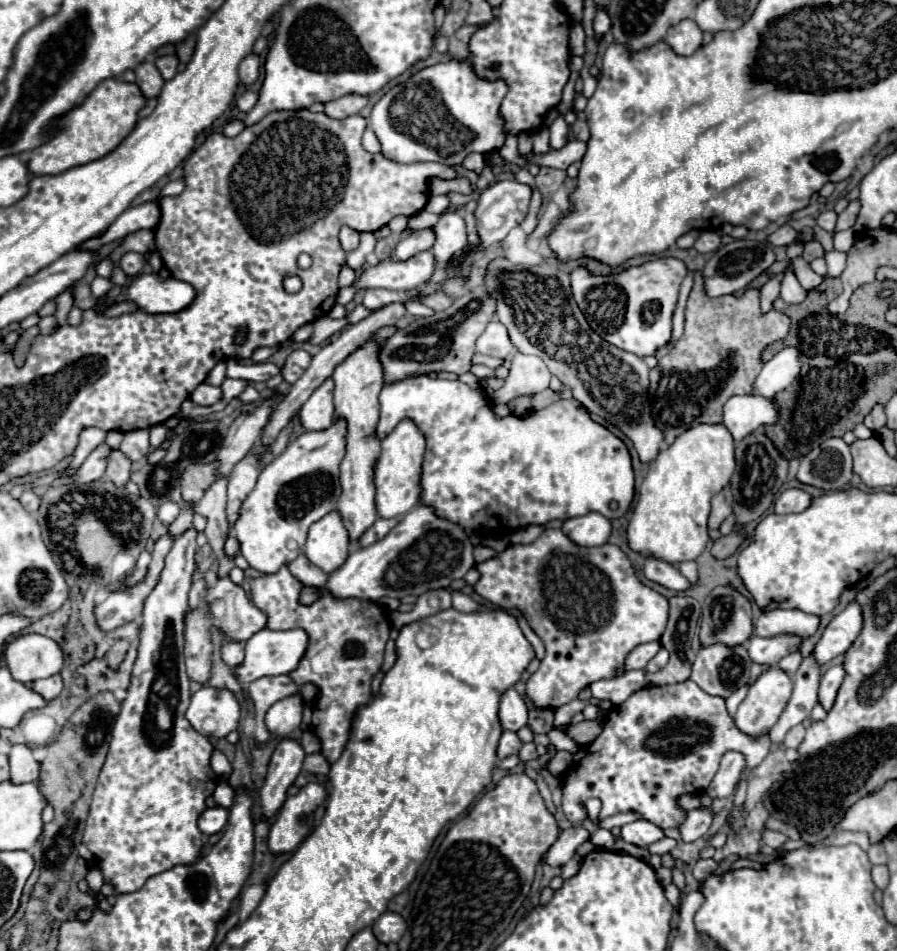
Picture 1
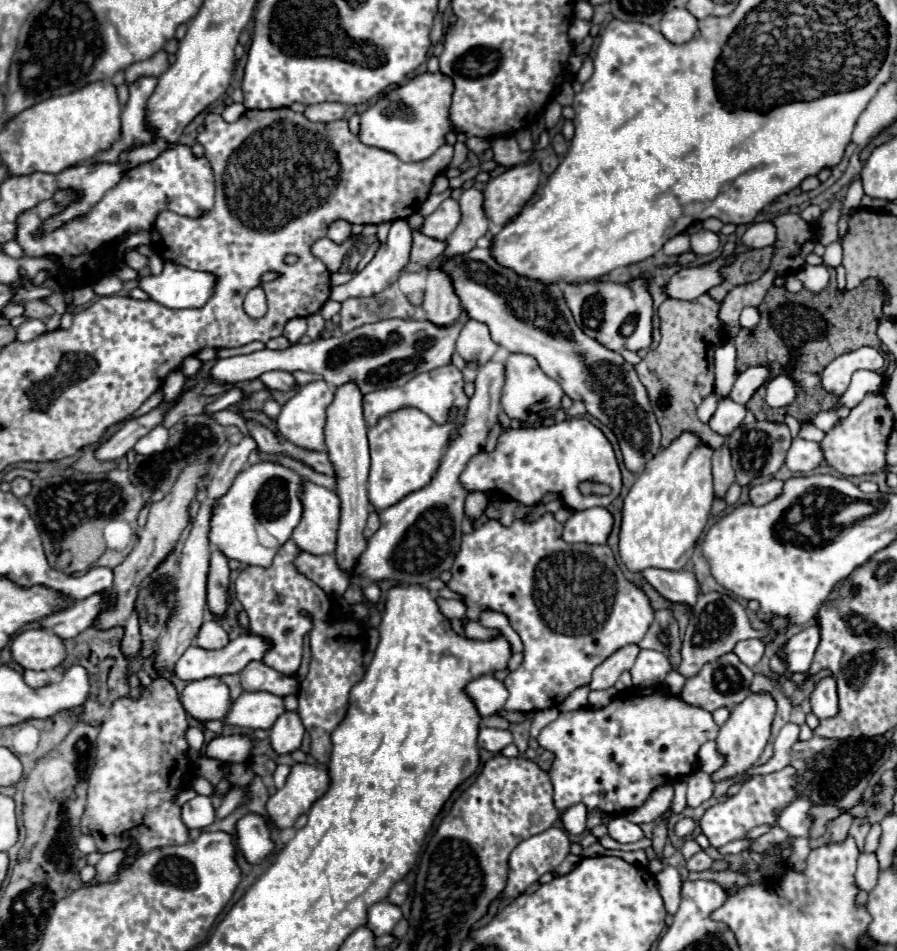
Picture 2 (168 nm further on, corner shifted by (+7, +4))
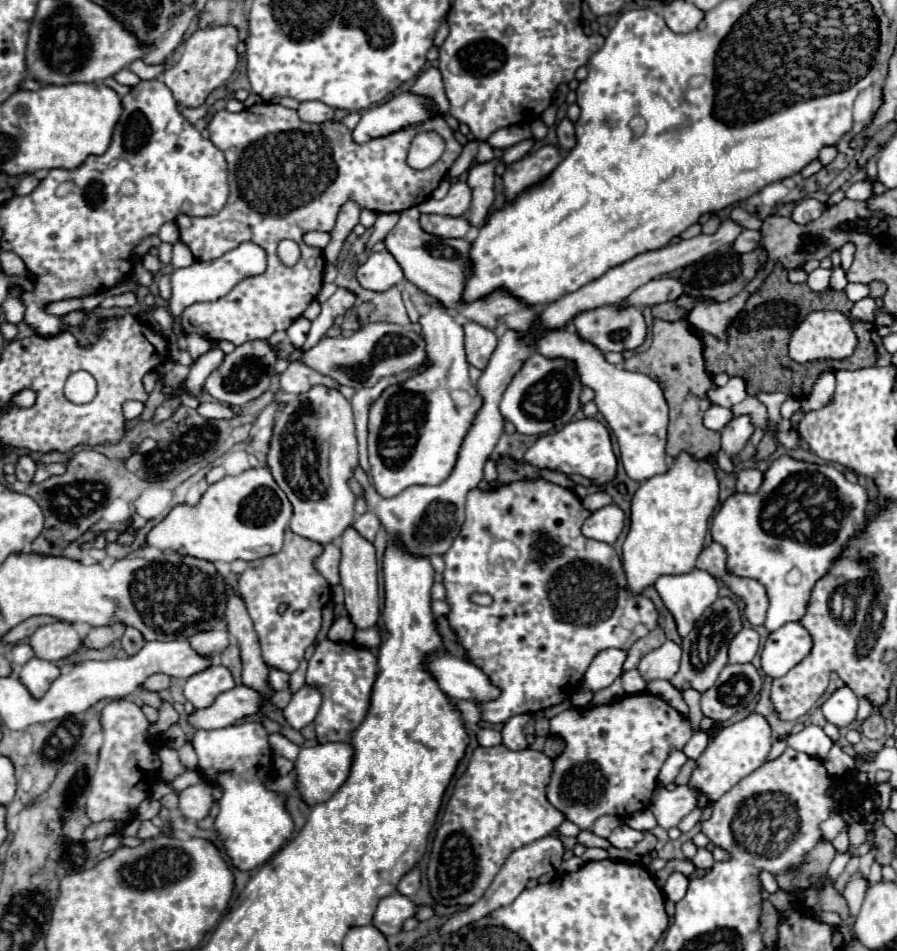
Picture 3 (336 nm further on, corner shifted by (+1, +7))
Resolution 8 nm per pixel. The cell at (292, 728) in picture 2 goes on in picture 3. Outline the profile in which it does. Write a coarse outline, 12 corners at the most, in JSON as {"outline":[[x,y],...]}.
{"outline":[[304,685],[284,709],[292,729],[314,721],[322,693]]}

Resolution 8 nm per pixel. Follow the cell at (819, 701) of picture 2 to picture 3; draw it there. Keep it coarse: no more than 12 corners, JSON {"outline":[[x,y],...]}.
{"outline":[[842,687],[824,703],[824,717],[836,727],[856,719],[858,697]]}

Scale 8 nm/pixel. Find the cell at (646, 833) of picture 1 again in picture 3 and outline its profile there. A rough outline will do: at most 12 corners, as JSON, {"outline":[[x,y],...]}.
{"outline":[[620,825],[608,841],[616,849],[632,849],[642,831]]}

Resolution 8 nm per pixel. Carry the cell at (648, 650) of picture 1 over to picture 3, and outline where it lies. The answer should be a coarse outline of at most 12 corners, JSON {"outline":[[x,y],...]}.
{"outline":[[600,651],[578,689],[600,691],[622,675],[626,653]]}

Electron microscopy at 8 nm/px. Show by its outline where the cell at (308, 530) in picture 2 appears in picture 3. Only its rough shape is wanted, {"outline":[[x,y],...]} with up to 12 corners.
{"outline":[[322,385],[284,405],[266,465],[290,529],[354,523],[350,401]]}

